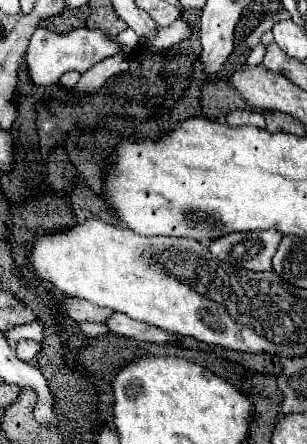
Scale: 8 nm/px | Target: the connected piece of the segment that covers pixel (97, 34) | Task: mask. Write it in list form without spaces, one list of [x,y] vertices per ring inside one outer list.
[[[38,28],[26,48],[26,70],[30,76],[30,82],[36,86],[52,86],[60,80],[60,76],[68,70],[78,70],[86,72],[92,68],[96,62],[110,58],[114,54],[120,54],[122,48],[106,34],[100,30],[90,30],[90,28],[76,28],[68,34],[56,34],[46,28]]]

